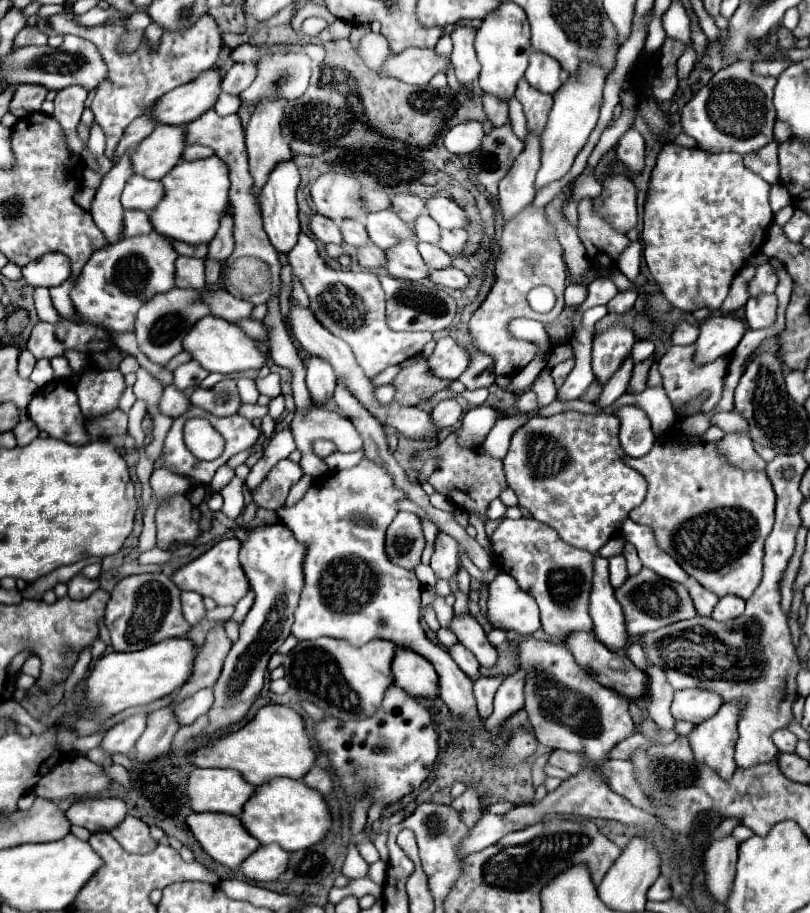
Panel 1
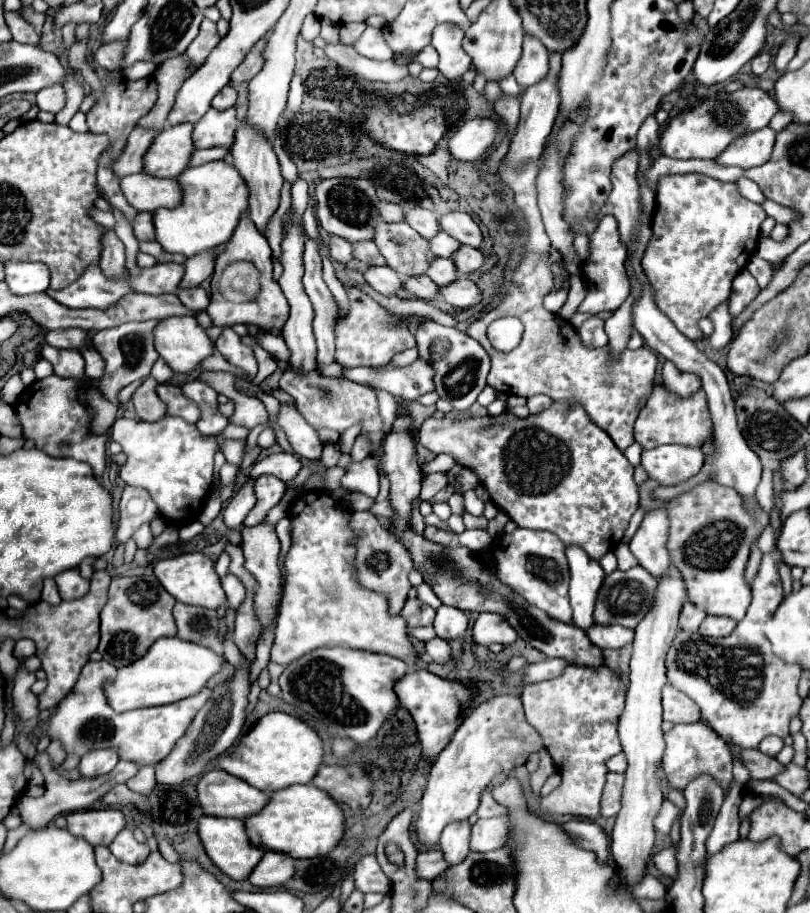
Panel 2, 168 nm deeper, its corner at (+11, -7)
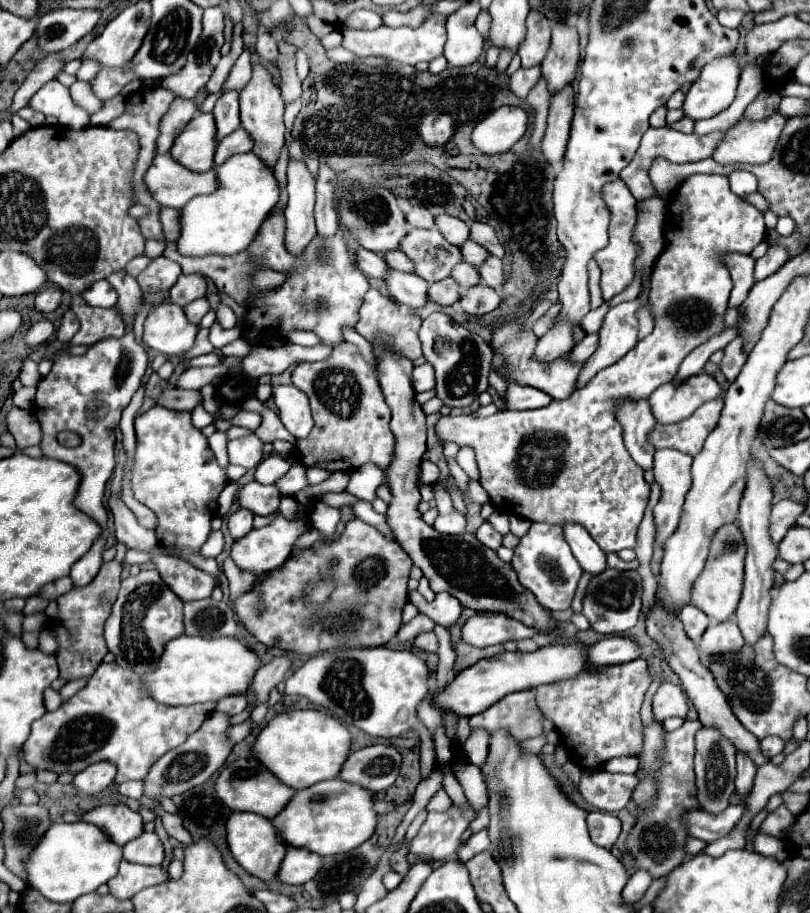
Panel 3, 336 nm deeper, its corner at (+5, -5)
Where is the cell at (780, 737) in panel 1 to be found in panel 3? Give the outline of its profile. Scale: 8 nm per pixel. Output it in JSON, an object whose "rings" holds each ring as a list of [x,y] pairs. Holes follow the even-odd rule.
{"rings":[[[767,736],[767,738],[761,740],[761,750],[769,758],[773,758],[779,752],[783,752],[783,748],[785,748],[785,740],[779,738],[779,736]]]}

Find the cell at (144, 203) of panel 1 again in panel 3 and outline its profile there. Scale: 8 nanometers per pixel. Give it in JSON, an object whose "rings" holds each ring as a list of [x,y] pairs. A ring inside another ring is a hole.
{"rings":[[[169,154],[155,156],[151,168],[145,176],[145,186],[151,196],[169,208],[183,208],[191,198],[199,194],[209,194],[217,188],[215,172],[191,172],[171,160]]]}

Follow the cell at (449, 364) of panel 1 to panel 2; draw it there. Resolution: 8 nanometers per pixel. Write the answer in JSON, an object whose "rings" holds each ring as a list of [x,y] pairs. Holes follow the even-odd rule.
{"rings":[[[417,358],[413,364],[405,368],[389,366],[379,372],[375,368],[341,368],[347,380],[383,388],[393,396],[405,400],[415,400],[421,394],[433,392],[433,368],[429,368],[427,362],[421,362],[421,358]]]}

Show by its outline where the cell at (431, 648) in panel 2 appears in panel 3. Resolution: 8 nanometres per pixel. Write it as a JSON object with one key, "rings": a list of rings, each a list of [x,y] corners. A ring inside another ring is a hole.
{"rings":[[[425,632],[425,634],[419,634],[415,638],[415,646],[425,650],[425,652],[431,652],[431,654],[437,654],[439,650],[439,640],[435,636],[435,632]]]}

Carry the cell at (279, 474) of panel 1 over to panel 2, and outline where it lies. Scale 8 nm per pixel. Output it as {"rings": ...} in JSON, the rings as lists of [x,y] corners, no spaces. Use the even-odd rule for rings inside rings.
{"rings":[[[261,476],[255,480],[255,496],[257,496],[257,504],[255,508],[249,512],[249,516],[245,518],[245,526],[257,526],[265,520],[267,512],[279,504],[279,500],[283,498],[285,492],[285,482],[281,482],[275,476]]]}

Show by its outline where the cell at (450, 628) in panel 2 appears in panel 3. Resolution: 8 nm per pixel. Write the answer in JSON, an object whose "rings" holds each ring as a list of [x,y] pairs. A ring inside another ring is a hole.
{"rings":[[[408,590],[409,600],[423,612],[427,614],[433,622],[445,626],[445,628],[451,628],[457,624],[463,608],[459,604],[457,598],[453,598],[451,594],[447,592],[441,592],[435,596],[433,602],[427,602],[417,590]]]}

